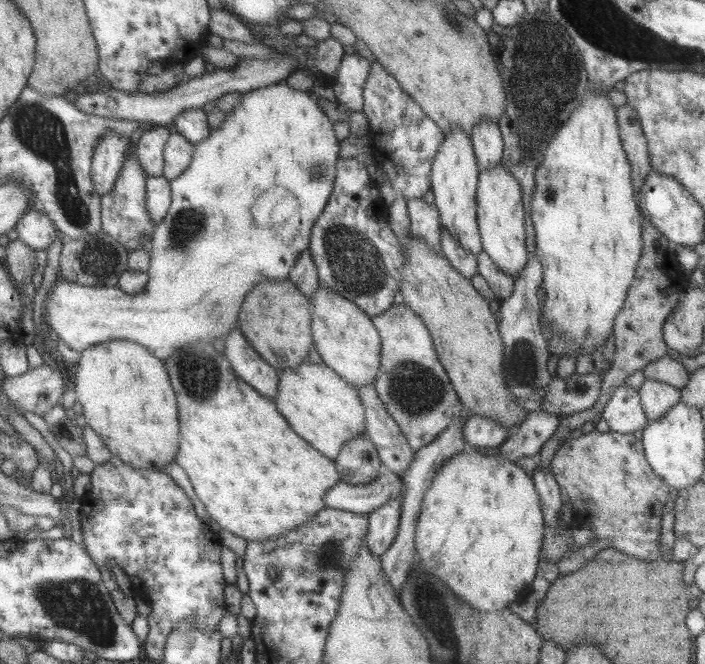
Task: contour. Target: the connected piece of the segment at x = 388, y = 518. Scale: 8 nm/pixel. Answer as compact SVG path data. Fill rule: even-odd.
M399 492L398 496L367 513L368 525L364 541L365 545L369 547L369 552L377 557L380 557L389 548L397 534L401 498L402 492Z

